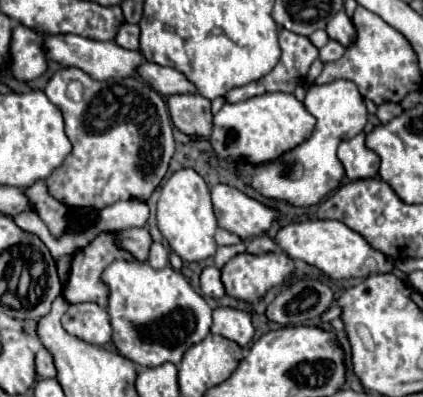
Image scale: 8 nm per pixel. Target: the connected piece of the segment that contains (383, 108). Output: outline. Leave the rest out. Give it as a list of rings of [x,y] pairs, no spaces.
[[[385,102],[385,104],[381,104],[381,106],[377,108],[377,118],[379,118],[381,122],[389,122],[391,118],[399,116],[401,112],[403,112],[403,108],[401,108],[399,104],[393,104],[393,102]]]

